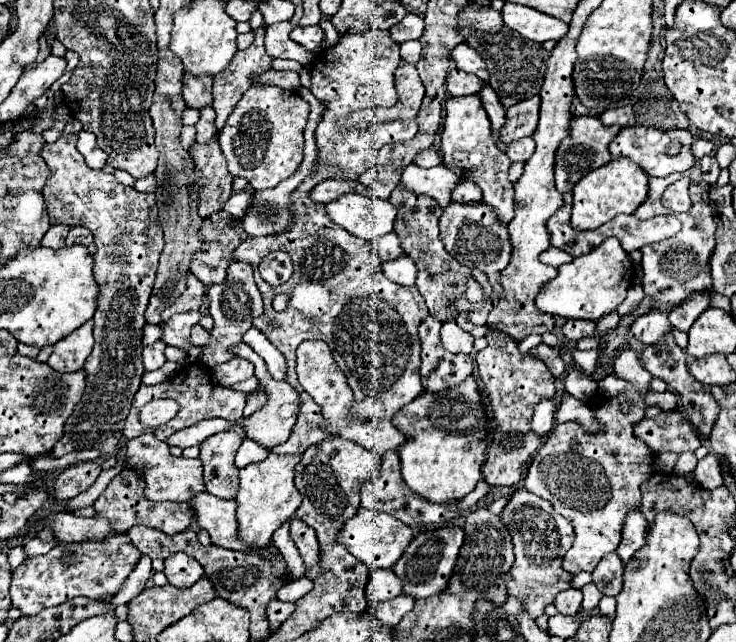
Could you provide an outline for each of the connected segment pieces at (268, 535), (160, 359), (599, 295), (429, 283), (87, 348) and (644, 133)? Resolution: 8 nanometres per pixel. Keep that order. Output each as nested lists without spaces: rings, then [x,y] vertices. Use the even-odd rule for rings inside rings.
[[[270,454],[258,464],[248,464],[240,468],[240,488],[236,494],[236,518],[238,518],[238,538],[252,550],[262,550],[272,542],[272,534],[282,526],[286,518],[292,518],[300,506],[300,492],[294,486],[294,466],[298,456],[278,456]]]
[[[158,340],[158,342],[150,344],[150,346],[144,346],[142,356],[144,356],[144,368],[146,370],[156,370],[166,362],[164,348],[166,348],[166,344],[162,340]]]
[[[608,238],[592,252],[578,256],[568,264],[562,264],[556,278],[550,280],[536,296],[536,306],[546,314],[562,318],[598,320],[600,316],[618,308],[618,304],[626,298],[626,290],[630,284],[632,264],[628,260],[628,254],[622,250],[618,238]]]
[[[394,188],[394,192],[388,198],[396,210],[396,222],[394,222],[394,232],[400,236],[402,240],[402,248],[414,258],[416,266],[418,266],[418,278],[416,278],[416,286],[422,290],[422,296],[426,300],[428,312],[430,316],[434,316],[440,322],[448,322],[452,318],[456,318],[462,310],[472,308],[466,298],[462,298],[462,282],[468,276],[474,276],[486,290],[486,294],[492,294],[492,286],[488,282],[488,276],[480,270],[472,270],[468,266],[462,266],[458,260],[454,260],[446,250],[442,240],[438,238],[438,220],[444,212],[444,208],[430,196],[424,194],[410,194],[408,190],[400,190]]]
[[[92,320],[82,324],[78,330],[70,332],[62,340],[54,344],[54,352],[48,364],[58,372],[70,372],[84,366],[84,360],[92,352],[94,336],[92,336]]]
[[[628,126],[622,128],[618,132],[618,136],[610,142],[610,154],[614,158],[620,156],[628,156],[630,160],[634,160],[648,176],[668,176],[672,172],[684,172],[688,168],[694,166],[694,158],[690,152],[690,144],[694,142],[694,136],[688,130],[658,130],[658,128],[650,128],[650,126]],[[672,140],[678,140],[682,144],[680,152],[676,156],[668,154],[668,144]]]

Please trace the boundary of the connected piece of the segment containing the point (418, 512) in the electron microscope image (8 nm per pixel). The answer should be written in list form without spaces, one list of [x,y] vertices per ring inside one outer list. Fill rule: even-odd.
[[[388,450],[382,456],[382,470],[380,470],[380,474],[376,478],[364,480],[360,484],[360,492],[362,492],[362,506],[364,508],[376,508],[376,510],[388,512],[388,514],[392,514],[394,518],[402,520],[408,526],[414,526],[414,524],[430,524],[430,522],[436,522],[436,524],[446,522],[446,512],[442,512],[442,508],[436,508],[436,504],[426,502],[424,498],[416,496],[406,486],[406,482],[400,476],[400,458],[398,458],[398,454],[394,450]]]

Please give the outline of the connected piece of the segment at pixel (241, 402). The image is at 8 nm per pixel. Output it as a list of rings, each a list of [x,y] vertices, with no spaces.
[[[190,362],[190,364],[182,366],[178,370],[178,374],[168,382],[162,382],[162,384],[156,384],[156,386],[146,386],[146,384],[140,386],[140,390],[136,392],[134,402],[132,402],[132,410],[130,410],[130,414],[126,418],[126,424],[124,424],[124,436],[126,438],[136,438],[136,436],[148,432],[148,428],[144,428],[142,422],[140,422],[140,408],[144,404],[148,404],[152,398],[172,398],[180,404],[180,412],[168,424],[160,426],[158,430],[152,430],[160,440],[168,440],[174,432],[178,432],[182,428],[188,428],[188,426],[200,422],[200,420],[206,420],[206,418],[226,418],[226,420],[236,422],[238,418],[242,418],[242,410],[246,406],[248,394],[230,390],[228,386],[222,386],[222,384],[216,384],[206,366],[202,366],[200,362]]]

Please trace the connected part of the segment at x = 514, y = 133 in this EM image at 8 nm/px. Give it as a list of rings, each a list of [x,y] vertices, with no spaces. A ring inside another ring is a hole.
[[[538,96],[526,98],[506,110],[506,124],[500,128],[500,142],[510,144],[524,136],[532,136],[538,124]]]

